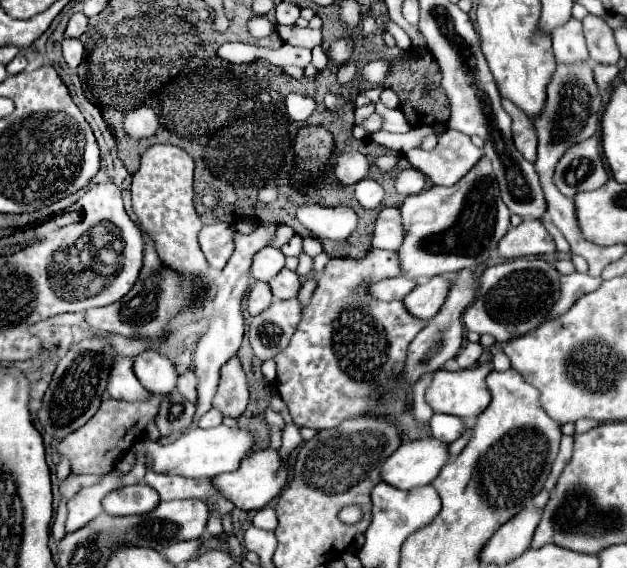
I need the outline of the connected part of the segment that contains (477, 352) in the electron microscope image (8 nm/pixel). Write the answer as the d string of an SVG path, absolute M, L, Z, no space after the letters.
M468 343L468 345L460 351L460 355L456 357L456 363L458 363L462 369L466 369L466 367L474 365L474 363L482 357L482 353L484 353L484 349L482 349L480 343Z

